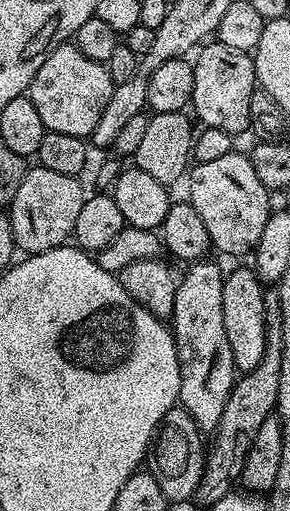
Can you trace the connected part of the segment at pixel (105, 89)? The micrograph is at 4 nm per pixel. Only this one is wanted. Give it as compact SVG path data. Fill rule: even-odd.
M74 43L58 44L47 55L45 62L41 62L41 70L37 70L29 89L33 106L37 106L37 114L41 114L44 129L57 134L90 137L97 122L101 122L101 113L105 111L105 106L109 106L109 98L115 89L107 70L107 64L85 58Z

